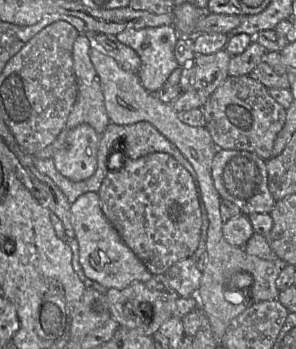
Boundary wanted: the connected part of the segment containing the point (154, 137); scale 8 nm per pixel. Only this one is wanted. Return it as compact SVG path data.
M145 121L137 122L131 125L117 125L109 123L100 137L96 170L90 178L84 181L74 182L61 175L56 170L52 158L34 159L33 164L38 172L50 178L54 184L64 193L68 201L73 203L84 193L98 193L104 178L106 177L109 170L111 170L111 165L116 166L121 163L125 163L126 159L137 160L141 157L157 152L167 153L172 156L177 162L179 162L185 169L188 170L193 179L196 181L196 172L190 162L172 142L170 142L162 133L158 131L158 129L156 129L156 127Z

